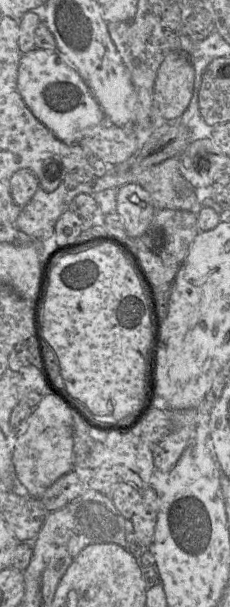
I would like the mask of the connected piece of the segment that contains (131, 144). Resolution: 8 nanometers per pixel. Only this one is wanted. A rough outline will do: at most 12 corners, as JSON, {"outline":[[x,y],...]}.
{"outline":[[104,122],[79,142],[107,165],[137,152],[134,127]]}

